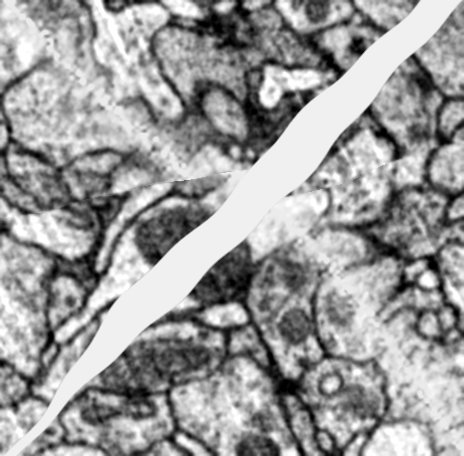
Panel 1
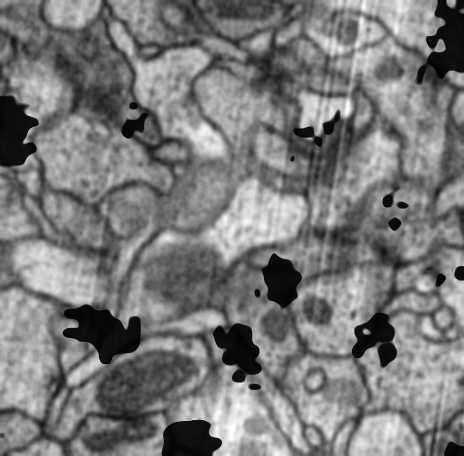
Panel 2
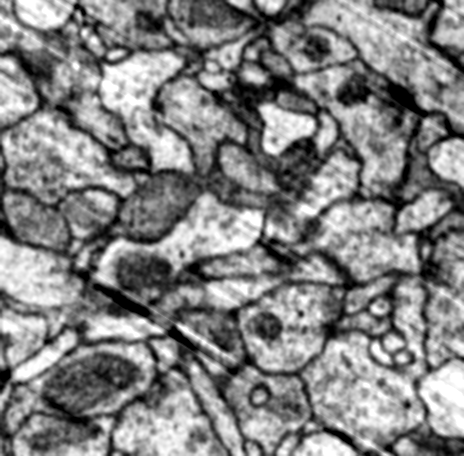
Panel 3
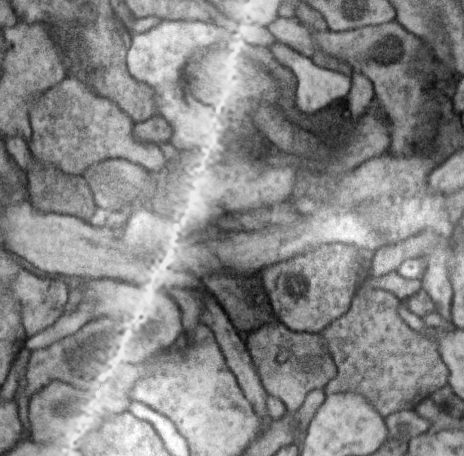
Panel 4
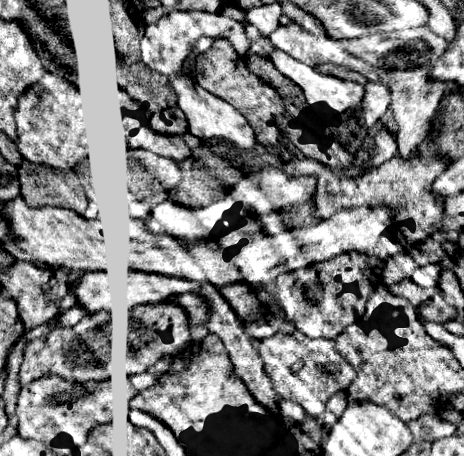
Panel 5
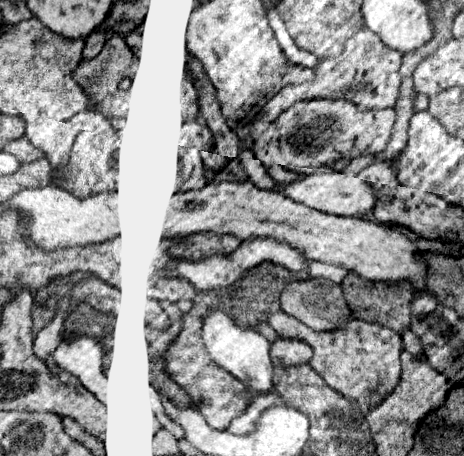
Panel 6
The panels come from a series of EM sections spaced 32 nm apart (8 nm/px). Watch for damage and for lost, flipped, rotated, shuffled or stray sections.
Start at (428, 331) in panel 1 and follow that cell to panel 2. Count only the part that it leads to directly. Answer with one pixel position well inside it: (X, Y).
(427, 327)

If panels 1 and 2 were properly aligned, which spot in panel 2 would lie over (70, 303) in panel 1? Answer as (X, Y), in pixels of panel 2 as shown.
(83, 348)

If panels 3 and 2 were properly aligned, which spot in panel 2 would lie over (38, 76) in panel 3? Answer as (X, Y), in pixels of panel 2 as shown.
(71, 79)

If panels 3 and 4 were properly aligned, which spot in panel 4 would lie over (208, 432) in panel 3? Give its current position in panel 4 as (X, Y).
(232, 387)

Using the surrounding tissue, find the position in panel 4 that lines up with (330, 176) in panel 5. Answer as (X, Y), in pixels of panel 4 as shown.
(306, 171)

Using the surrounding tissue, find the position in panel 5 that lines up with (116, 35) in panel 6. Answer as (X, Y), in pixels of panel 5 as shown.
(315, 416)

